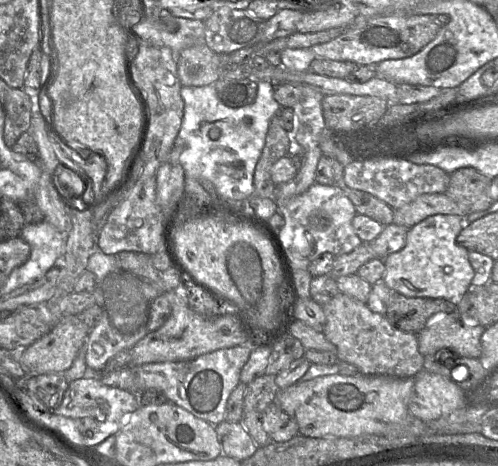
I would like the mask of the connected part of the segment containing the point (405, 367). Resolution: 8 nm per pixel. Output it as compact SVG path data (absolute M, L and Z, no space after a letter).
M342 292L322 308L326 316L323 333L336 346L338 361L356 366L360 374L367 376L408 378L424 369L416 333L396 329L384 315L374 313L366 304Z

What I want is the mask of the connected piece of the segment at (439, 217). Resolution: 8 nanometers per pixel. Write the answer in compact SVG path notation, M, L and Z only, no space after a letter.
M436 214L429 216L411 227L407 233L406 244L398 252L383 259L385 272L382 282L393 292L406 297L425 297L450 300L458 305L463 295L471 289L474 269L468 259L468 250L456 242L465 227L463 219L456 215Z

